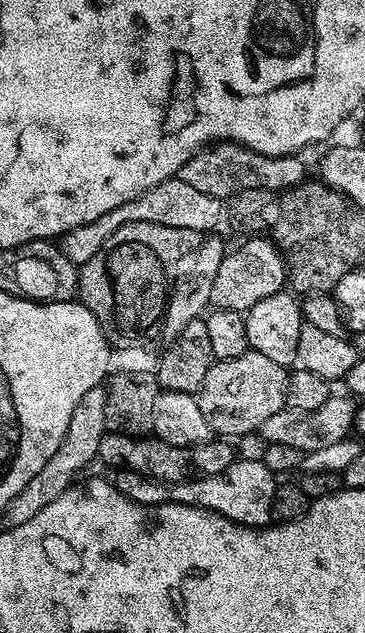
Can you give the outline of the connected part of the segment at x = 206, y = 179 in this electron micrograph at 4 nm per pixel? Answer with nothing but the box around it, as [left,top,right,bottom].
[178,142,308,200]

